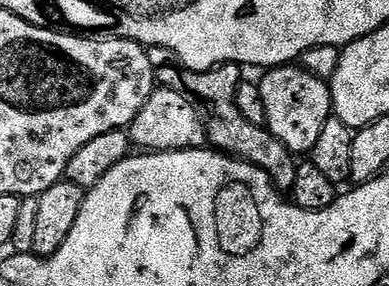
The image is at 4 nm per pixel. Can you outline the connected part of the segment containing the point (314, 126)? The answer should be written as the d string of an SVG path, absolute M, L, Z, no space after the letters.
M289 64L277 66L269 69L264 79L259 79L258 85L262 92L262 108L266 108L266 128L278 140L282 140L284 147L293 156L311 155L314 143L318 140L318 135L322 133L322 127L326 120L333 117L332 112L332 87L325 79L314 76L303 65Z

